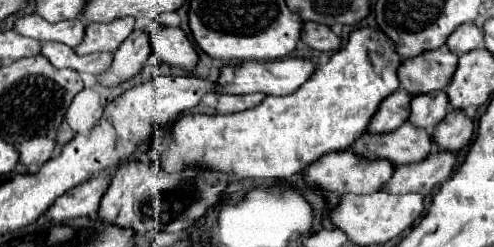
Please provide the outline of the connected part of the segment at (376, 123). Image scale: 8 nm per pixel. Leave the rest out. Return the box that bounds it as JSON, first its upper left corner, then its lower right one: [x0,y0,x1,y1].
[367,88,411,134]

